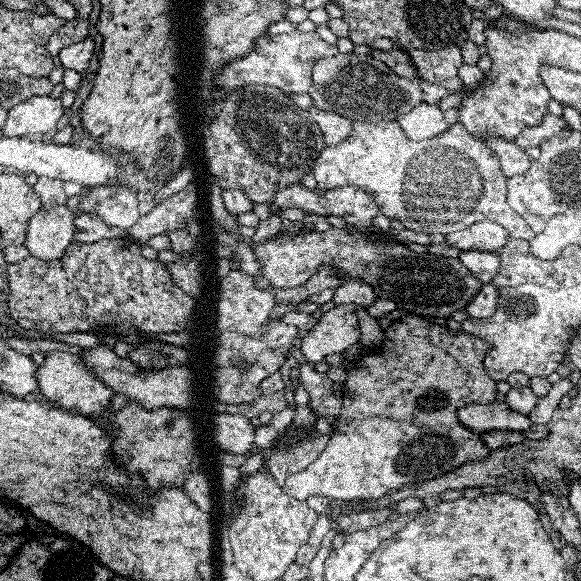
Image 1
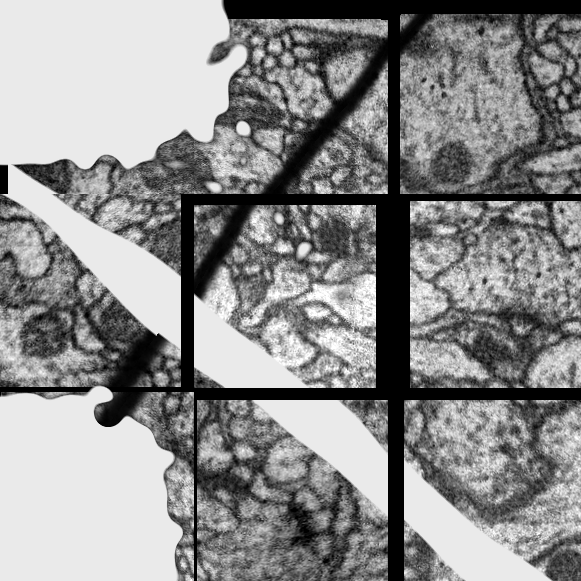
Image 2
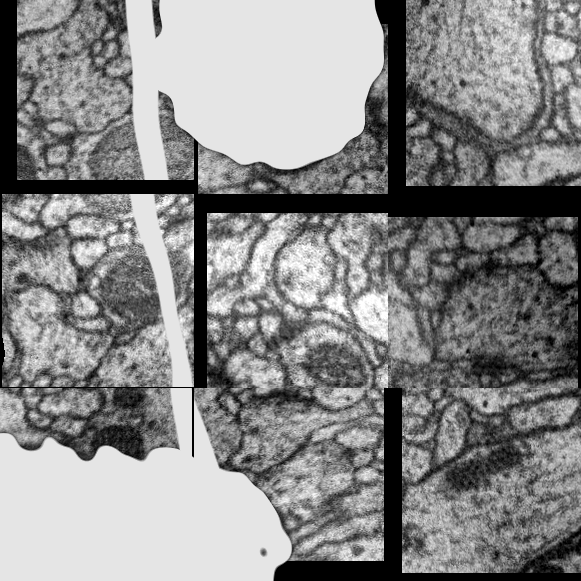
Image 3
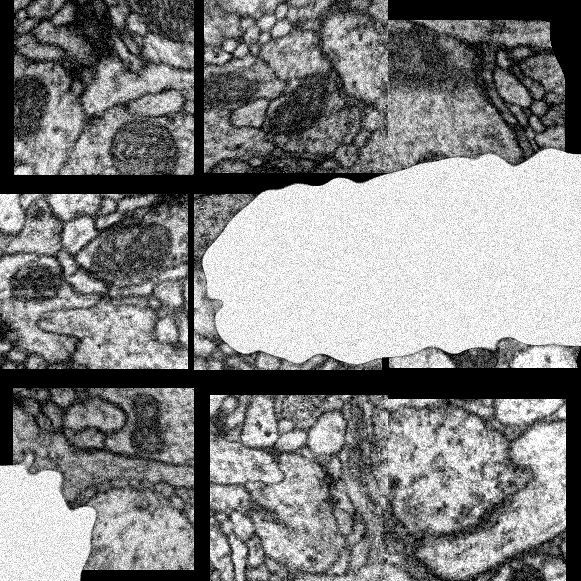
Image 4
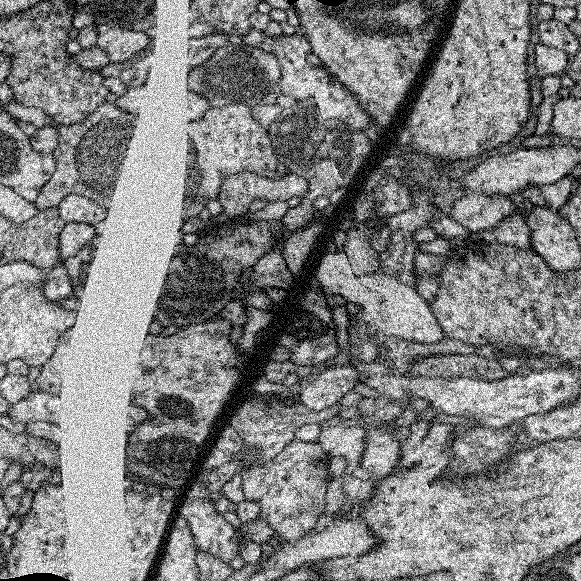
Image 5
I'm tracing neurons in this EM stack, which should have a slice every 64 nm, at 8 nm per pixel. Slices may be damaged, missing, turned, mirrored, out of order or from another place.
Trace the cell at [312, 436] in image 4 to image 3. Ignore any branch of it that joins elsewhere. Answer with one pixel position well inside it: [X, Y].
[342, 388]

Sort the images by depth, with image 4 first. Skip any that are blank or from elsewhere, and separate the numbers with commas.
4, 2, 1, 5, 3

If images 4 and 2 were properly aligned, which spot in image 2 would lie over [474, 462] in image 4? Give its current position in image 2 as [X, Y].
[512, 442]

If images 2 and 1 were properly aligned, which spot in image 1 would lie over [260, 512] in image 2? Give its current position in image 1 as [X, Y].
[264, 481]

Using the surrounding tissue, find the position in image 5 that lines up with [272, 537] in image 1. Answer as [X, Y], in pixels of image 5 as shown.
[283, 499]

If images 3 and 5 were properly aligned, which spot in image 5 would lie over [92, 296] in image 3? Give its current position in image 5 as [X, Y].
[67, 275]

